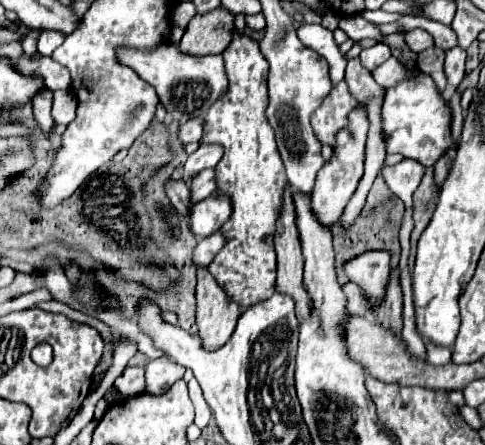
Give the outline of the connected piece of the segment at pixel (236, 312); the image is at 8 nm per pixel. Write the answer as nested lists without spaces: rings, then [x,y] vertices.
[[[198,267],[196,285],[198,313],[196,325],[200,329],[200,339],[206,349],[222,347],[234,333],[236,321],[242,315],[238,303],[234,303],[206,267]]]

